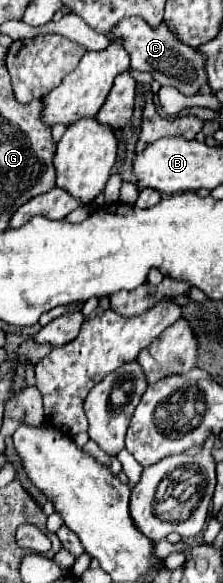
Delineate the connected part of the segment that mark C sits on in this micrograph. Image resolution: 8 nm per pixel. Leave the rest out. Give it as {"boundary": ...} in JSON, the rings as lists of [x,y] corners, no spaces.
{"boundary":[[[131,16],[121,20],[109,38],[123,38],[123,44],[131,56],[131,68],[139,72],[149,72],[161,86],[175,86],[185,96],[199,94],[201,86],[207,84],[205,80],[205,56],[197,52],[197,48],[189,44],[181,44],[177,36],[173,36],[173,30],[165,26],[163,22],[153,28],[149,26],[141,16]]]}

